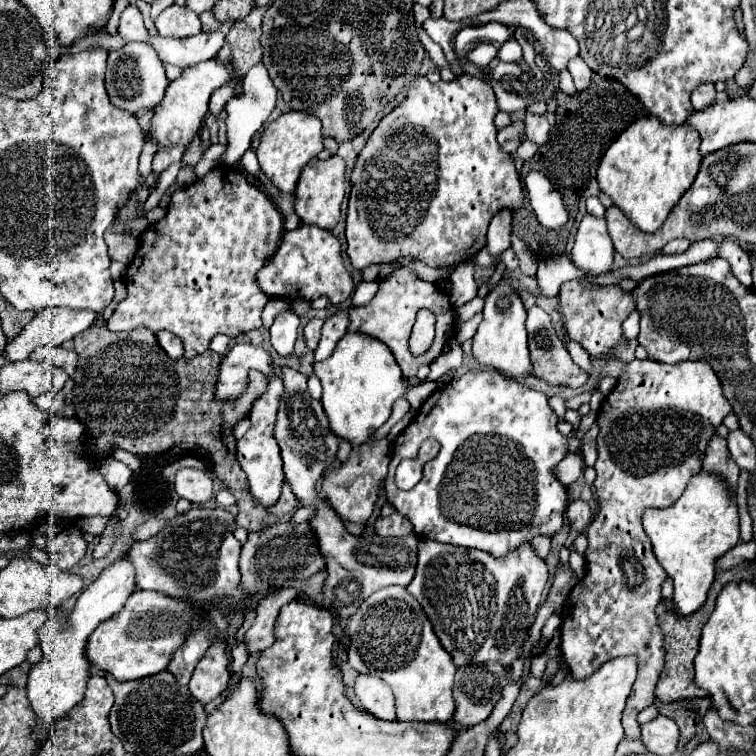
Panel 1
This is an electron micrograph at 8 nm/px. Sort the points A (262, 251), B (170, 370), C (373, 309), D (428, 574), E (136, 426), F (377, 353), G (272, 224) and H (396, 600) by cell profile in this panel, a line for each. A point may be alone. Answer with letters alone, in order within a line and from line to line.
A G
B E
C
D
F
H

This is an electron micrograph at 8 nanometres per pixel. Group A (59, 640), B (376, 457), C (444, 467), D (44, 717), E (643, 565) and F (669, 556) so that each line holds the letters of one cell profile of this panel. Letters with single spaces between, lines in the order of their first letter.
A D
B
C
E
F

